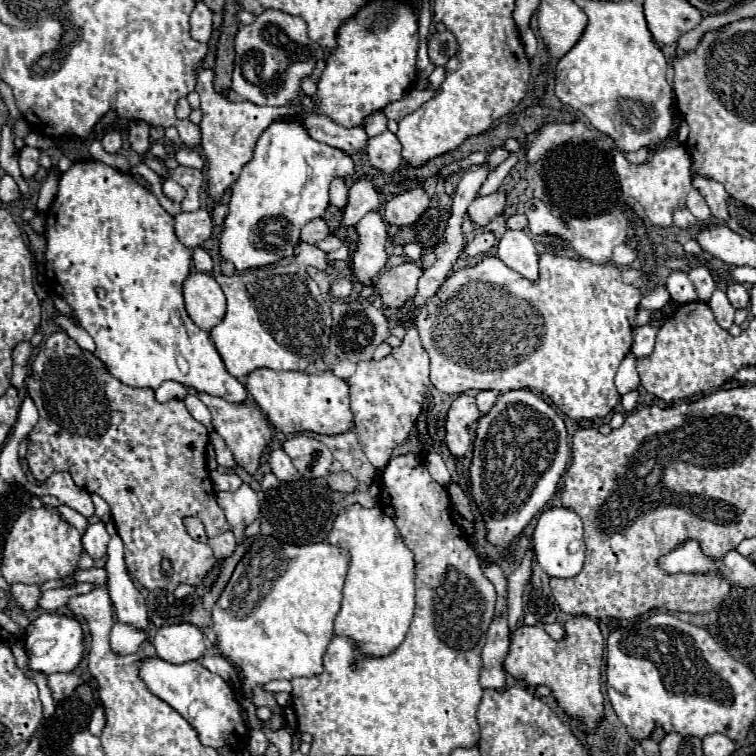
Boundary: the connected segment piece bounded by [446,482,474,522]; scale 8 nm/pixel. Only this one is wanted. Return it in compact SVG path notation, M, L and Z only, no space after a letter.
M450 482L448 486L446 486L446 490L448 490L448 494L450 494L450 500L452 500L452 506L454 506L454 510L460 514L460 516L464 516L466 520L474 520L474 516L472 516L472 504L470 504L470 498L462 492L462 488L456 484L456 482Z

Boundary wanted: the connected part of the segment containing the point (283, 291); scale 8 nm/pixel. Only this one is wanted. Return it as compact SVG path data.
M302 244L302 252L288 266L266 266L246 274L216 276L228 300L228 312L224 320L212 328L210 338L232 376L242 380L256 368L306 370L308 362L312 364L326 354L332 332L332 312L330 302L324 300L316 282L308 276L308 266L312 264L326 266L326 252L314 244Z

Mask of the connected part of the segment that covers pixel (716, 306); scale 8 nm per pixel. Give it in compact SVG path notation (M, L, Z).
M722 288L714 290L712 298L708 300L708 306L712 308L718 324L728 330L732 326L732 322L734 322L734 306L730 304L730 300L726 298L726 292Z

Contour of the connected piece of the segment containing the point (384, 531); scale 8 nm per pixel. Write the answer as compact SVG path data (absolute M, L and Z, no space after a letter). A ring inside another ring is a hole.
M352 504L336 516L328 542L350 554L342 608L336 616L334 632L338 636L352 636L364 648L364 654L386 656L402 644L414 616L412 550L404 544L392 516L382 508L364 508L360 504Z

